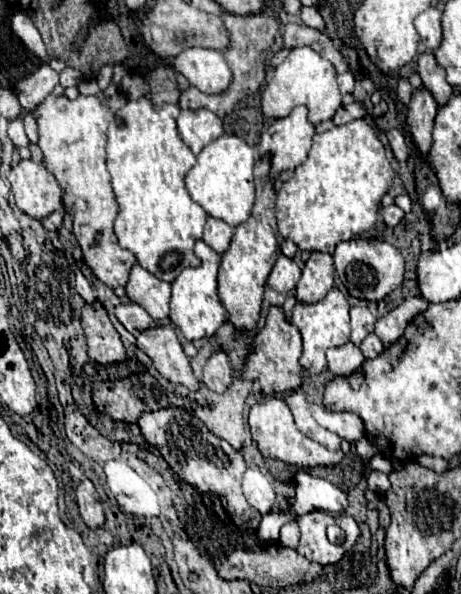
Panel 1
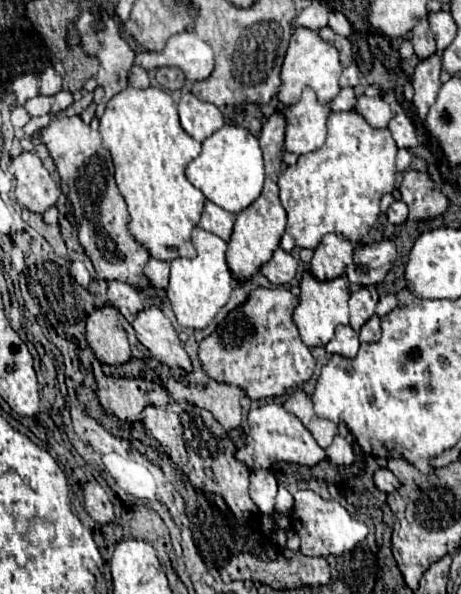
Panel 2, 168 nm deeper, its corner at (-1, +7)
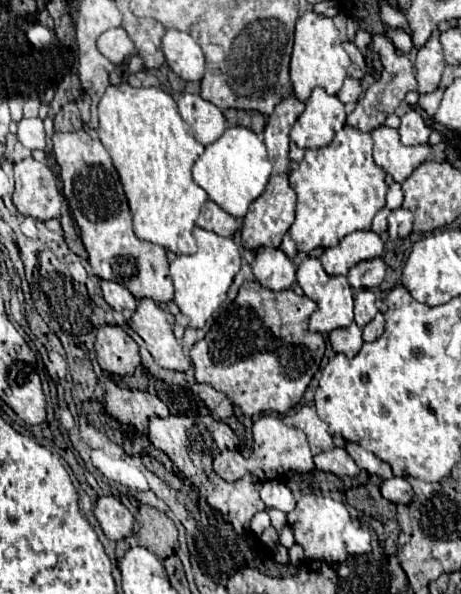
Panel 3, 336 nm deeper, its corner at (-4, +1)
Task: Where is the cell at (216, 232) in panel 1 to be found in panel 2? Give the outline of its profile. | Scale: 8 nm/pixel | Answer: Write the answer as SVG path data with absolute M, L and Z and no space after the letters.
M206 201L206 207L202 211L202 219L198 223L198 227L202 227L204 231L210 231L214 235L218 235L220 239L228 241L232 235L232 227L234 227L234 215L224 211L222 207Z

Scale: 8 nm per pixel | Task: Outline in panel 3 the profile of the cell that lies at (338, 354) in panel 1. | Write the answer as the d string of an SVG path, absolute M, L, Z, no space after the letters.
M351 323L351 325L347 325L347 327L333 329L333 331L329 333L329 341L331 341L331 347L333 347L337 353L345 353L347 357L353 357L353 355L357 355L357 351L359 351L361 345L363 345L361 327L357 327L357 323Z

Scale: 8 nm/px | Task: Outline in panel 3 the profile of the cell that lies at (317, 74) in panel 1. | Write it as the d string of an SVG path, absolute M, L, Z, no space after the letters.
M307 11L297 19L295 45L291 55L291 81L297 99L307 101L315 87L323 87L325 91L329 91L329 95L335 95L347 77L349 63L351 59L343 49L343 37L331 17Z

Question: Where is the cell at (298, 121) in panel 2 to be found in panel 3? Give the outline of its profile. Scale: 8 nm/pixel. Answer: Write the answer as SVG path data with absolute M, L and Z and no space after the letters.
M315 87L305 111L291 127L291 141L301 149L325 147L335 135L335 127L345 125L345 105L335 97L327 95L323 87Z

